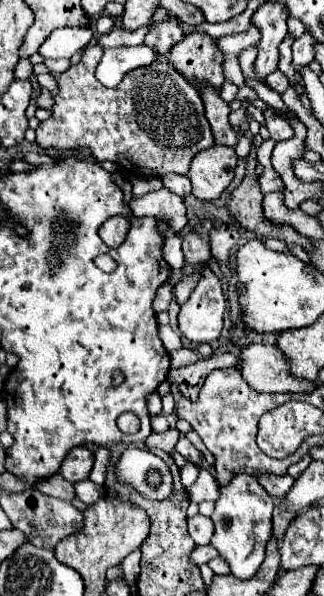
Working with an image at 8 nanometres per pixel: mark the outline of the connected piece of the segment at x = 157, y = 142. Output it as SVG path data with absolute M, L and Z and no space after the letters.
M98 43L88 45L76 65L56 75L60 93L54 97L52 117L36 129L36 145L58 151L88 147L98 161L118 163L138 175L186 175L190 159L214 145L198 89L186 83L168 61L130 71L114 89L102 87L94 77L102 51Z

